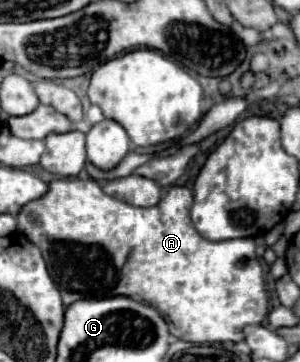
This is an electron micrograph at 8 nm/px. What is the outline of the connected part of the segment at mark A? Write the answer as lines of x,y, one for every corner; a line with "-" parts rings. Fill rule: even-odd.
57,179
57,181
49,183
49,191
41,199
27,203
21,209
21,213
17,217
17,231
23,233
31,243
35,243
41,249
43,259
45,259
47,269
49,269
49,275
57,283
65,307
69,307
73,301
79,301
79,299
101,299
101,297
127,295
139,303
147,303
147,305
155,307
167,319
169,333
181,341
189,341
189,343
197,343
197,345
199,343
225,343
225,341
239,343
239,341
243,341
243,327
245,325
265,323
265,319
269,315
269,297
265,291
263,269
261,269
261,263
259,263
257,253
255,253
257,245
253,239
229,239
229,241
219,241
219,243
203,239
191,223
191,217
189,217
191,203
193,203
193,193
187,187
171,187
169,193
165,195
165,199
161,199
157,205
141,209
141,207
133,207
121,199
105,195
95,179
87,179
87,181
85,179

